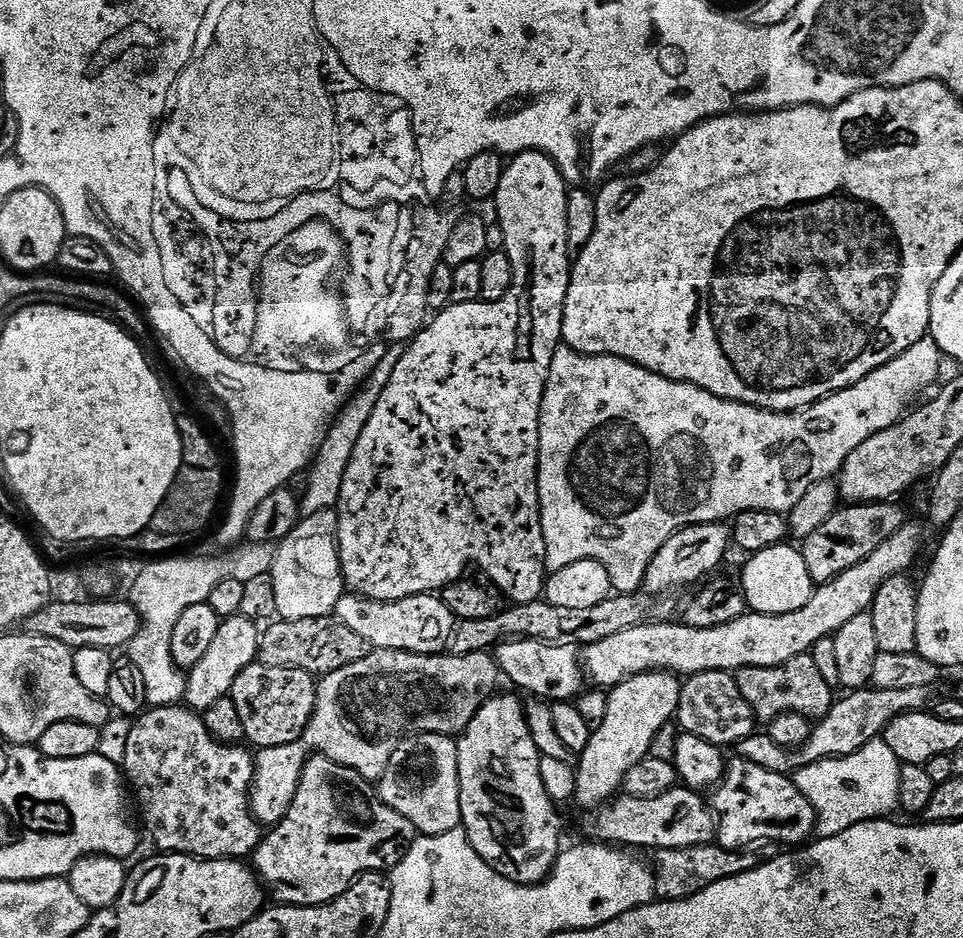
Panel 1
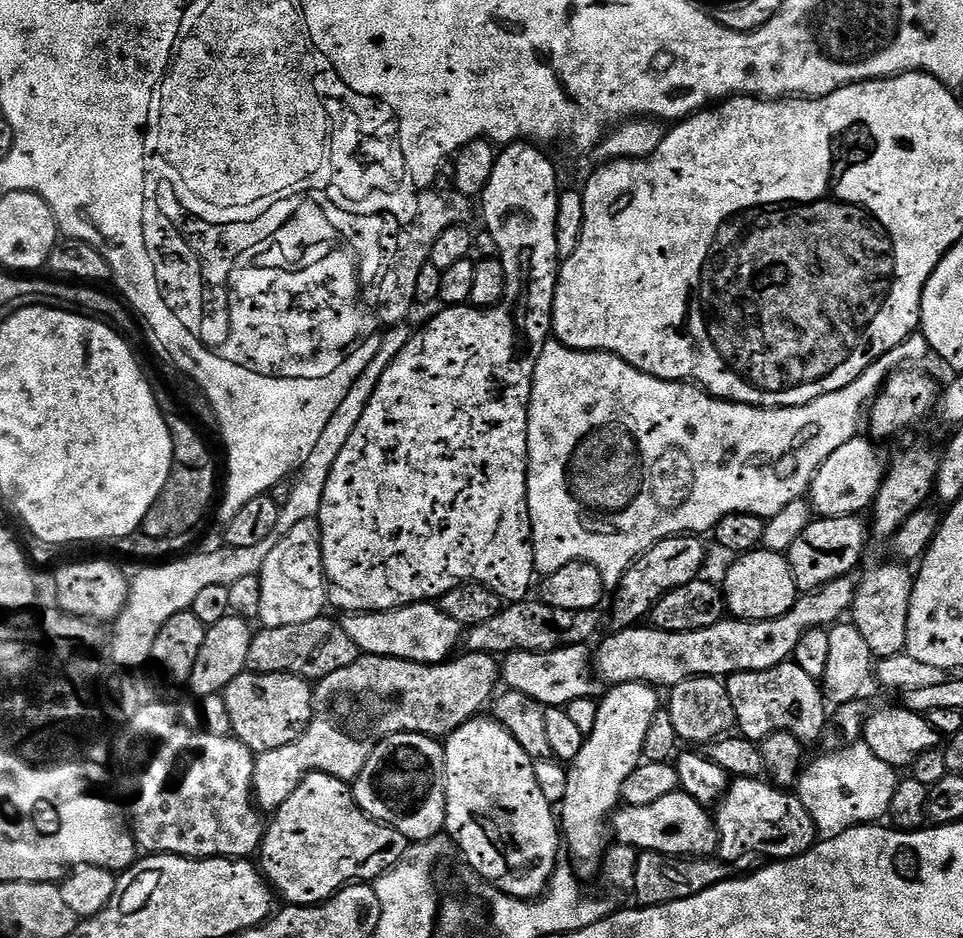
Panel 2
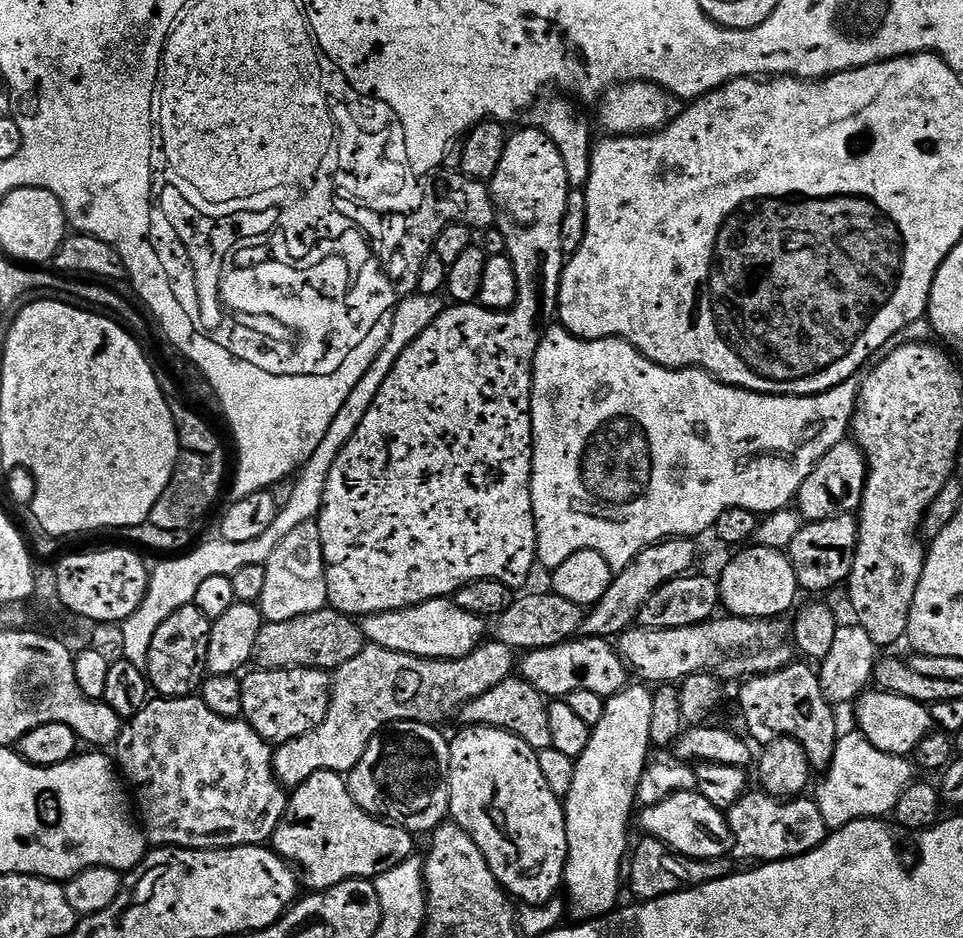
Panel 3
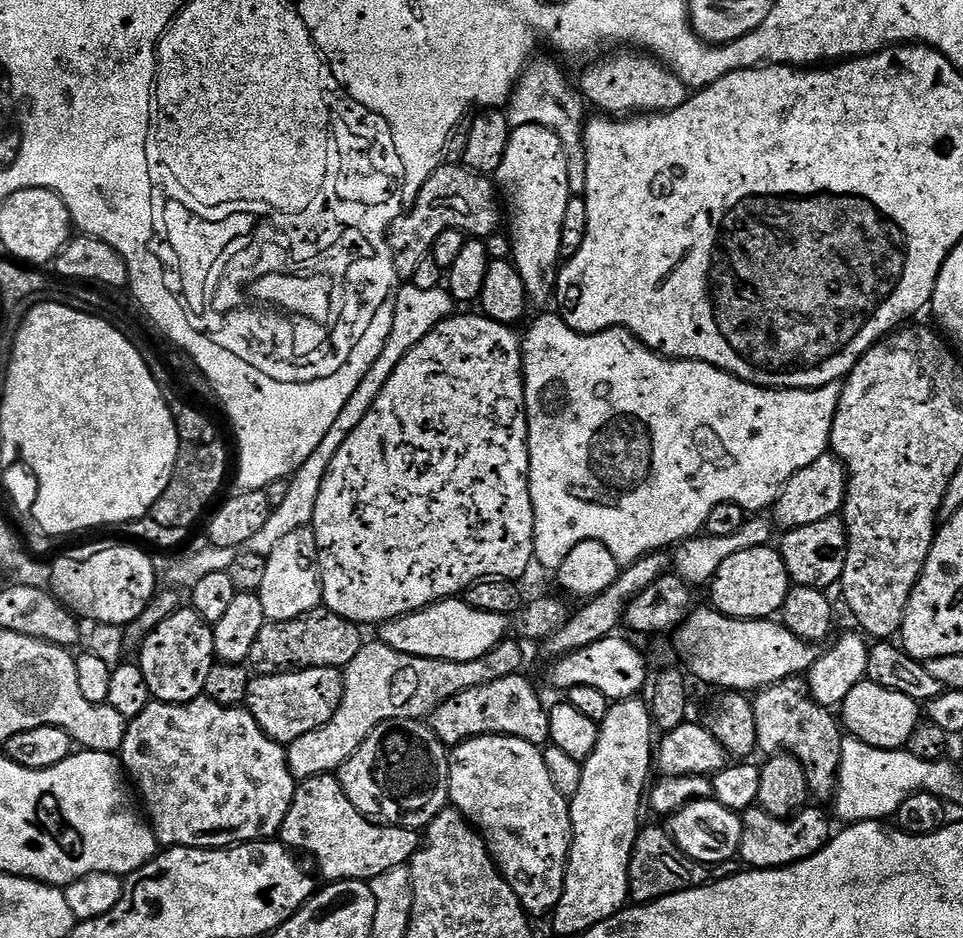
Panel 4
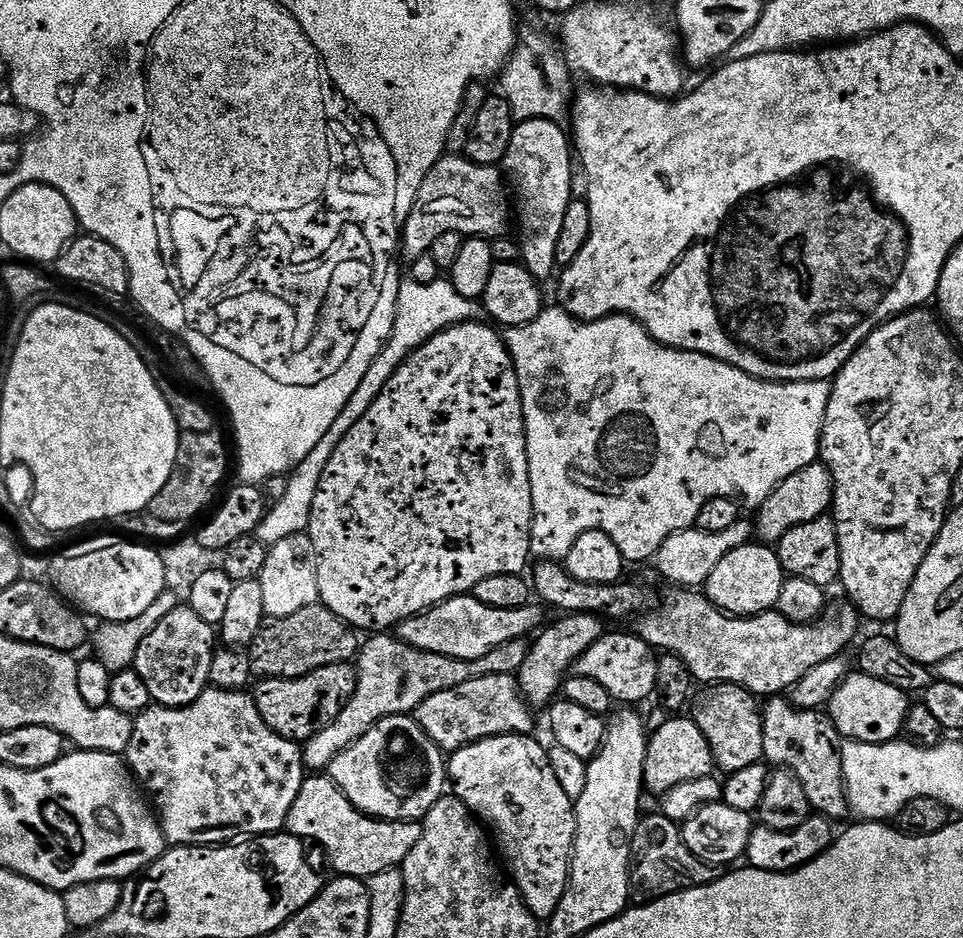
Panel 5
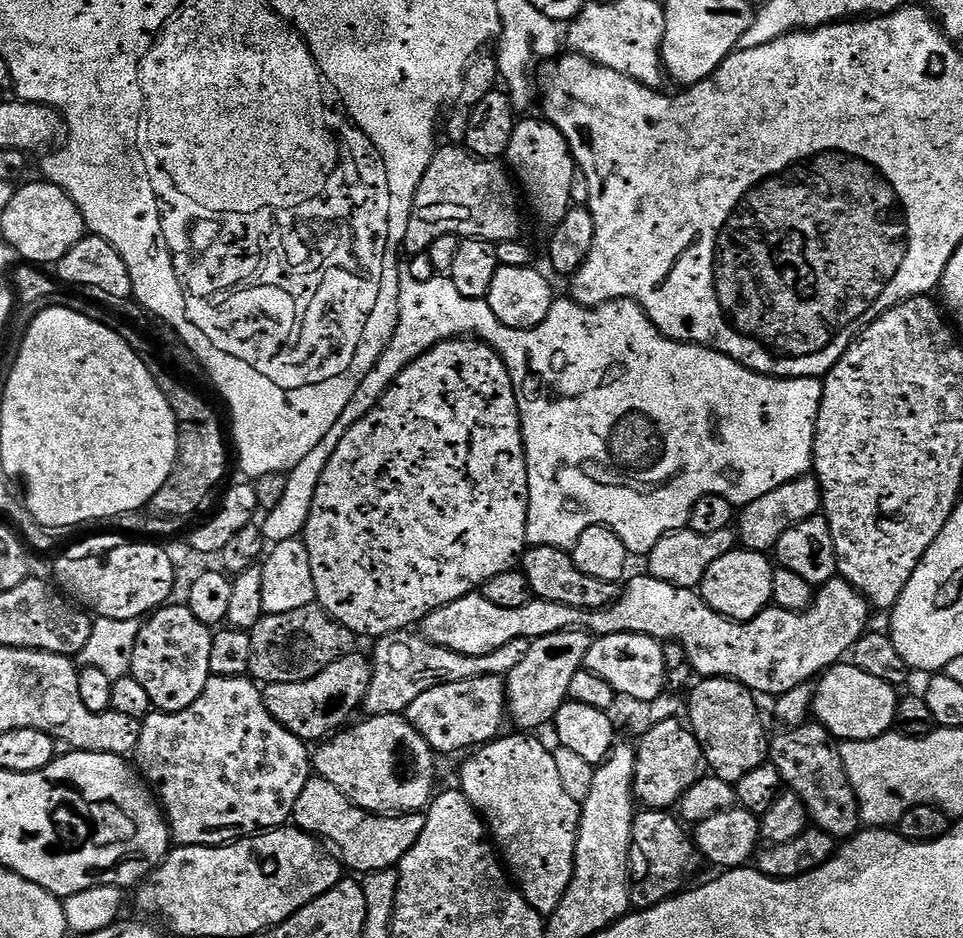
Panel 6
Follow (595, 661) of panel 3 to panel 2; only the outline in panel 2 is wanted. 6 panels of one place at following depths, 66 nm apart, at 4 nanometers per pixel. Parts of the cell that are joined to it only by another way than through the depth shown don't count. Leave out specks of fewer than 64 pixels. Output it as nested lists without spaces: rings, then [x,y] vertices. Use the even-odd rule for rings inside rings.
[[[571,644],[549,652],[507,653],[502,660],[503,683],[549,708],[564,708],[578,698],[595,697],[595,692],[601,691],[601,681],[594,671],[594,660],[588,650],[583,644]]]

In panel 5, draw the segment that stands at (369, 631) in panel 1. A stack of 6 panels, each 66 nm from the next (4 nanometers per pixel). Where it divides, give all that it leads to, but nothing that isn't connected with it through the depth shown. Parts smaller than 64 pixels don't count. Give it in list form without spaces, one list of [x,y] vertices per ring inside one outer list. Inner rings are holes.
[[[471,594],[454,596],[427,612],[403,620],[398,626],[398,639],[423,652],[442,654],[455,660],[480,660],[506,642],[531,637],[541,627],[541,609],[535,607],[494,610],[494,606],[482,606],[482,602],[475,600]]]

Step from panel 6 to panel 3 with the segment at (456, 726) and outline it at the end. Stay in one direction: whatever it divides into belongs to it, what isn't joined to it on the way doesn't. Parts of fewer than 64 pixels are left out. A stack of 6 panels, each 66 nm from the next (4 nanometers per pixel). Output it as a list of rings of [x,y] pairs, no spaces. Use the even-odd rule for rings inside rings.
[[[518,676],[503,680],[486,694],[471,700],[458,713],[461,725],[471,727],[500,728],[522,738],[534,752],[552,747],[552,732],[549,722],[549,705],[540,692]]]

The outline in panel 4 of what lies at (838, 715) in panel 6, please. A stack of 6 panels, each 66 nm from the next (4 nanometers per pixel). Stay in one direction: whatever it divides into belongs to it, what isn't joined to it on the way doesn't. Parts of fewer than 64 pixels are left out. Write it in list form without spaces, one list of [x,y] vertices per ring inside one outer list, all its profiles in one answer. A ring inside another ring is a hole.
[[[864,679],[850,694],[846,694],[842,705],[842,728],[853,740],[861,740],[875,748],[903,749],[908,743],[910,734],[922,722],[921,705],[914,698],[906,698],[906,694],[898,694],[898,690],[886,690],[874,682]]]

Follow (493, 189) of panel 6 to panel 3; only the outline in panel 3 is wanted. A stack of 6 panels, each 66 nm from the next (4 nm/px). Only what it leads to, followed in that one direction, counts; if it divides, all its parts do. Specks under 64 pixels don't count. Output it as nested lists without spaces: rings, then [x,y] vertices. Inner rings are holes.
[[[456,170],[444,174],[448,176],[442,175],[431,181],[418,212],[408,217],[388,216],[383,225],[376,229],[377,241],[390,248],[384,269],[395,286],[397,297],[403,298],[417,291],[425,258],[433,253],[438,235],[447,226],[465,224],[473,230],[485,230],[496,223],[496,208],[492,205],[492,194],[487,183],[472,180]]]

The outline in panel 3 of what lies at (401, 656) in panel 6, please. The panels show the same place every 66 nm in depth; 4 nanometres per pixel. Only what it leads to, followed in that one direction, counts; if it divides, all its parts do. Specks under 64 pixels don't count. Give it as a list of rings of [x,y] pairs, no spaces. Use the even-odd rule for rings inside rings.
[[[495,642],[481,643],[480,647],[475,648],[469,656],[464,656],[461,660],[426,660],[423,656],[411,656],[379,648],[377,644],[368,644],[360,651],[358,658],[350,658],[350,662],[335,669],[332,676],[332,697],[324,721],[313,732],[308,732],[305,736],[279,745],[275,749],[272,768],[276,772],[276,779],[285,789],[294,790],[302,782],[306,782],[310,774],[319,772],[347,774],[354,766],[358,766],[362,754],[366,754],[366,746],[370,746],[370,742],[388,725],[403,720],[439,725],[440,720],[446,719],[447,716],[455,717],[464,705],[511,677],[517,664],[517,653],[510,646]]]

